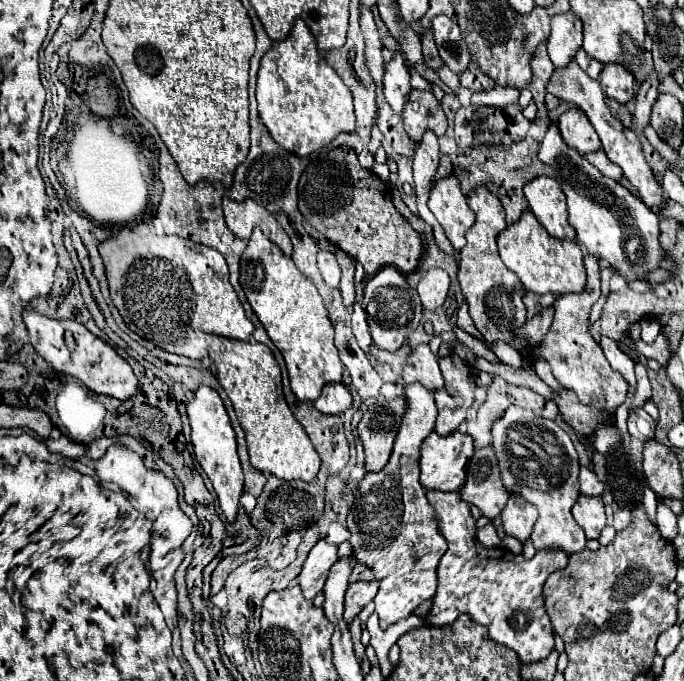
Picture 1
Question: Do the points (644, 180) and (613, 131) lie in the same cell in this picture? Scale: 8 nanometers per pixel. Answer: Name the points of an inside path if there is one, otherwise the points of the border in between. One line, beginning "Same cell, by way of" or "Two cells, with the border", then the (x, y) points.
Same cell, by way of (622, 156)

